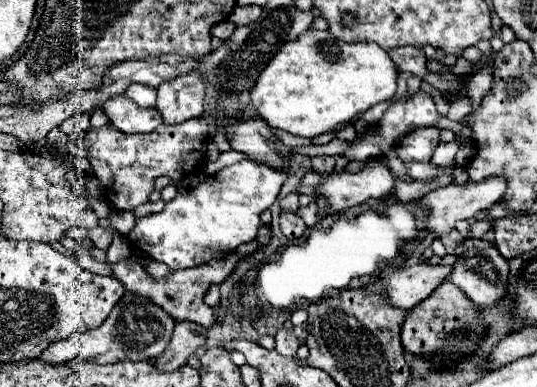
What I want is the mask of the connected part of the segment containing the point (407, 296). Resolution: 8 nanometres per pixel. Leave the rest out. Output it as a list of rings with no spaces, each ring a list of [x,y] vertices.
[[[423,262],[411,268],[385,268],[381,282],[385,284],[385,292],[393,306],[411,310],[415,304],[431,296],[431,292],[435,292],[449,274],[451,266],[433,266]]]

